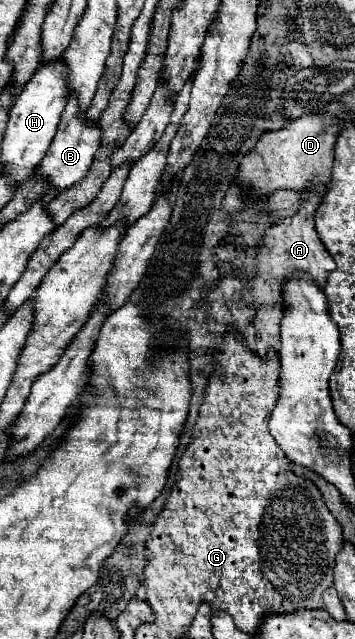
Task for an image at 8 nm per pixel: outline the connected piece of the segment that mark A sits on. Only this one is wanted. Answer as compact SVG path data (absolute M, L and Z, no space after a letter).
M317 186L315 190L305 190L303 194L307 198L307 204L303 204L295 216L285 218L279 224L271 226L267 230L265 244L257 250L257 278L251 286L251 294L257 304L257 316L253 326L255 326L255 338L257 338L257 354L261 358L265 358L269 350L279 352L279 322L285 312L285 300L283 300L285 280L289 280L293 272L303 272L311 276L311 280L317 286L325 286L327 274L335 270L335 262L329 256L329 252L325 252L325 246L321 244L313 224L315 210L325 194L325 188Z

